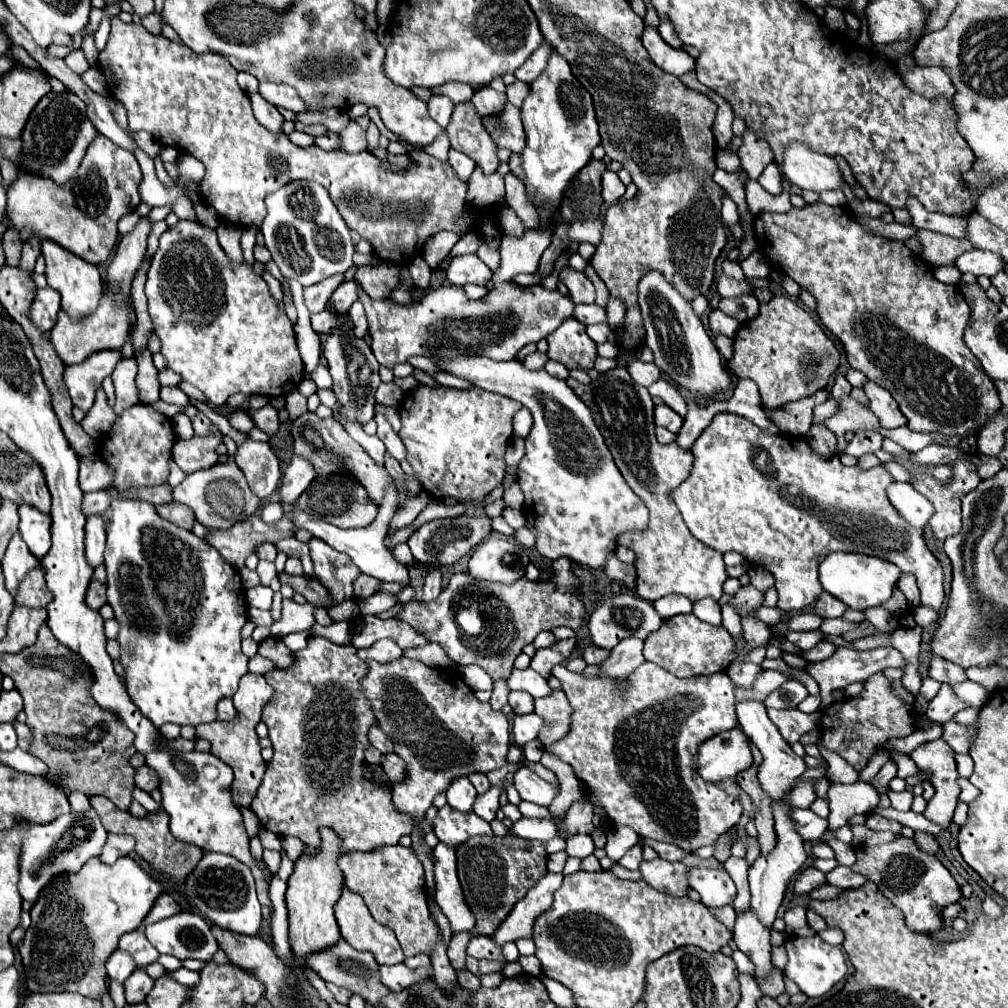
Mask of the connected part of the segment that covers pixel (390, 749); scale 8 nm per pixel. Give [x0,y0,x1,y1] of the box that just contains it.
[369,725,394,754]

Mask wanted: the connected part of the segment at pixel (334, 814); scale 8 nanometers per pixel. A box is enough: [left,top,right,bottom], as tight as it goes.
[251,635,415,851]

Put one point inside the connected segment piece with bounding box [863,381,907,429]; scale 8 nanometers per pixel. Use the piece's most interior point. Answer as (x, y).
(882, 404)

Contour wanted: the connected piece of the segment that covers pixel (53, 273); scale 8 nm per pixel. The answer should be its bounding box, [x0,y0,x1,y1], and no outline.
[41,241,103,319]

